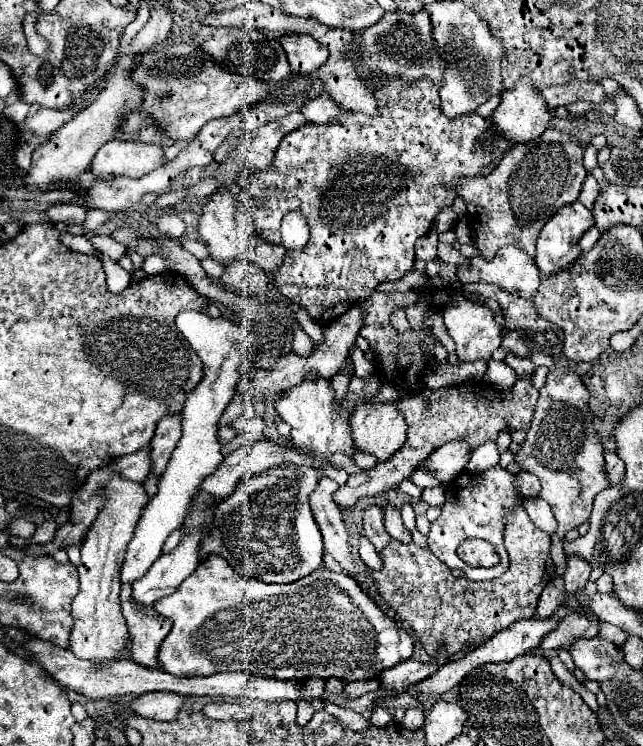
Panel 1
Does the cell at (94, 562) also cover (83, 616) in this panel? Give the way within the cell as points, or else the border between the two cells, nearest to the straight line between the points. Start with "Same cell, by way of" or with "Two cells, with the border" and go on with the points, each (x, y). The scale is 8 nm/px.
Same cell, by way of (92, 592)

